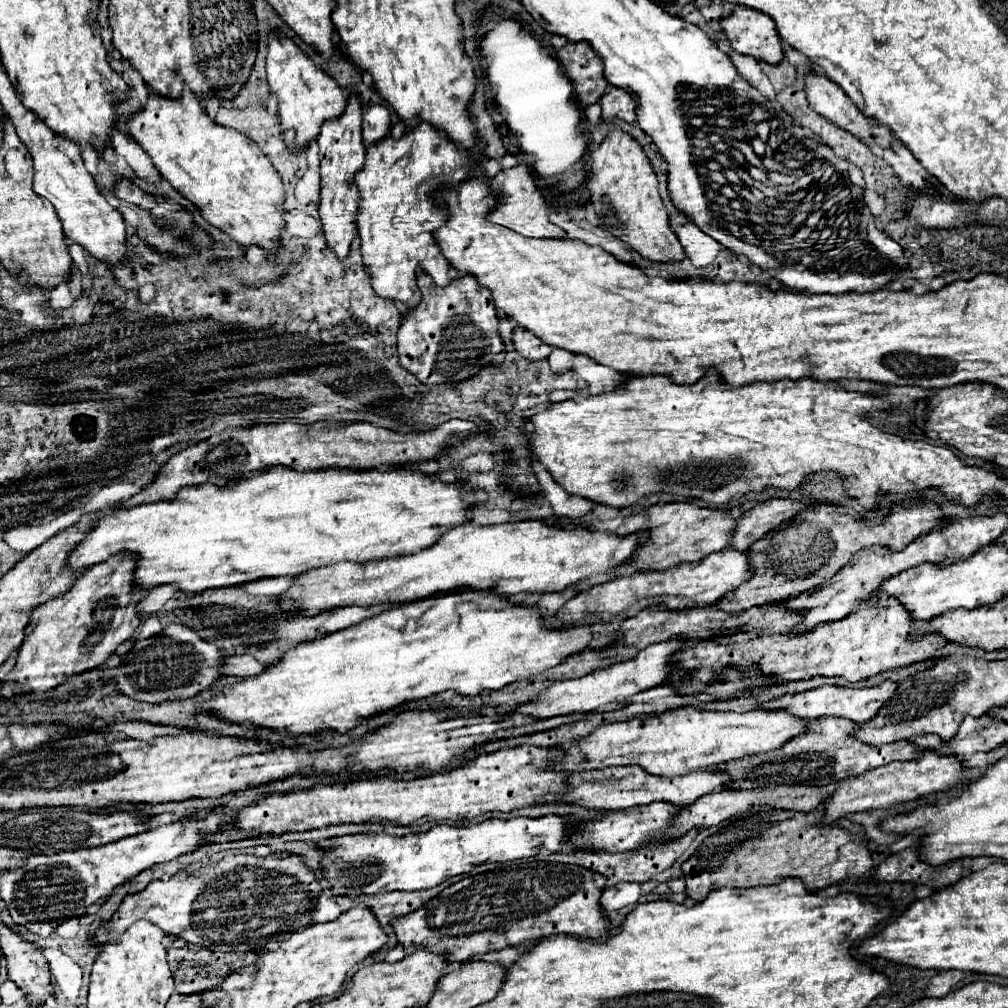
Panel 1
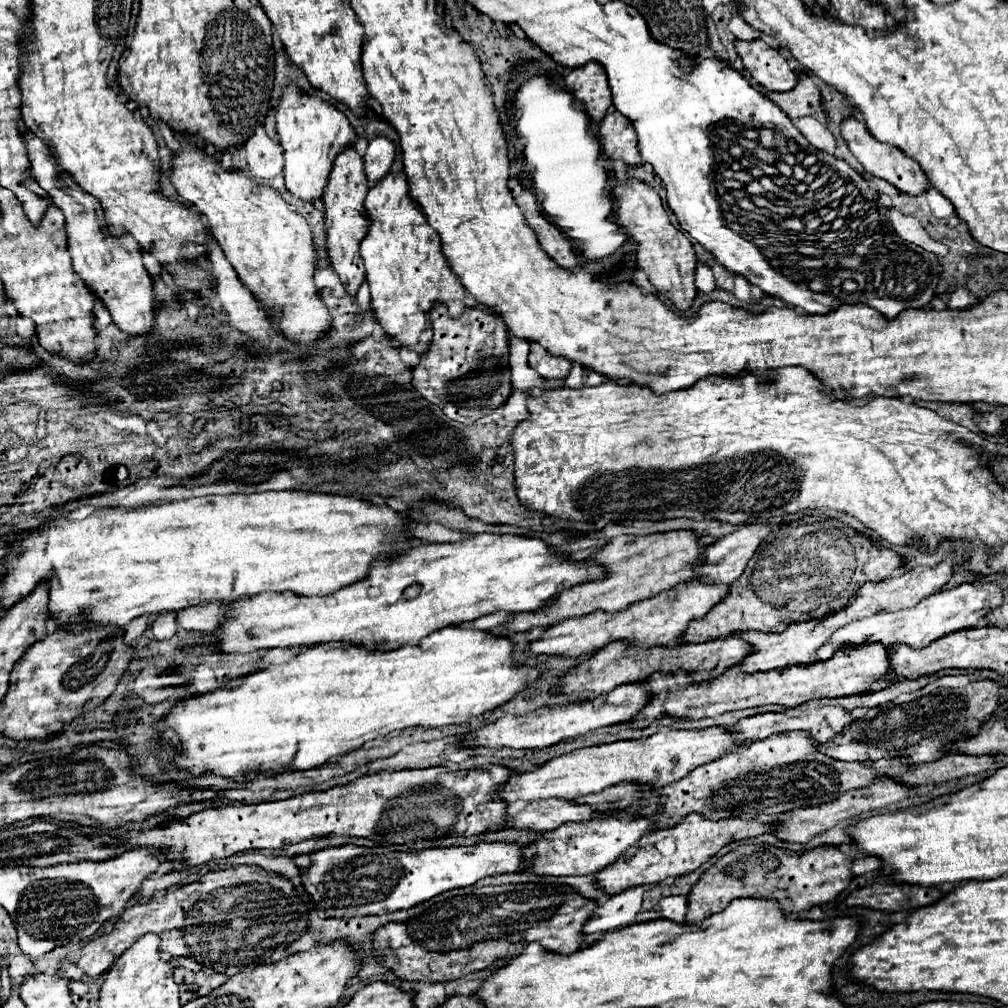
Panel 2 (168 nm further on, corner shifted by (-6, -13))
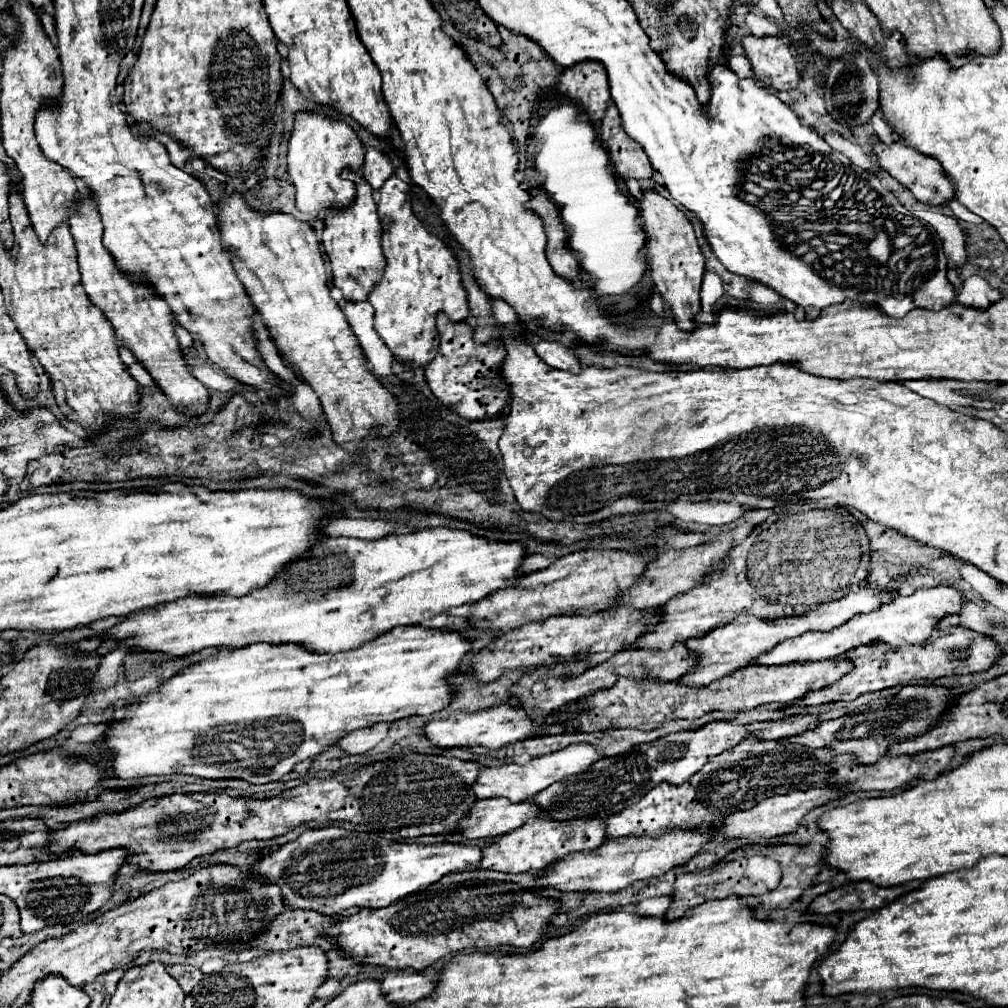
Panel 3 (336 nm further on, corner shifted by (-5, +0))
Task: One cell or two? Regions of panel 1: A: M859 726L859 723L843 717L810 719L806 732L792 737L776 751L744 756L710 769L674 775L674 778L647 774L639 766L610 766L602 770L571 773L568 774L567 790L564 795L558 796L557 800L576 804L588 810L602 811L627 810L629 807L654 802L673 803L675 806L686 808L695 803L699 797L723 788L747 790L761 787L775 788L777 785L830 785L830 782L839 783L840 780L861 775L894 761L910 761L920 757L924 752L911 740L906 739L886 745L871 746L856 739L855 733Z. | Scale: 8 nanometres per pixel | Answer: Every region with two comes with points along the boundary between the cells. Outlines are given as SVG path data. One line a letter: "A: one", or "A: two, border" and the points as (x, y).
A: two, border (709, 769), (721, 769), (726, 772), (731, 780), (726, 787)

